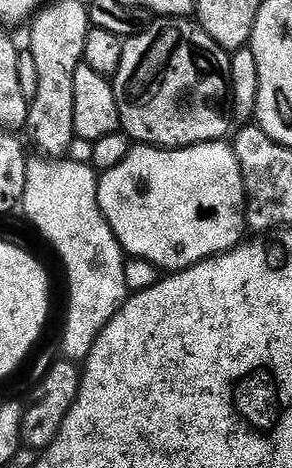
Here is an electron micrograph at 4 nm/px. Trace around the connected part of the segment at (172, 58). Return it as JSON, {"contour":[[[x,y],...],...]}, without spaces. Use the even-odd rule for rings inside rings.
{"contour":[[[159,17],[156,18],[144,31],[140,31],[138,35],[130,36],[123,44],[123,52],[121,53],[121,65],[117,69],[117,73],[113,76],[113,86],[115,88],[115,96],[117,97],[117,109],[119,110],[120,128],[136,144],[146,145],[148,147],[165,147],[174,149],[176,147],[192,147],[194,143],[214,143],[216,141],[226,140],[228,137],[227,130],[230,129],[231,123],[227,120],[227,111],[229,115],[229,107],[223,102],[228,102],[231,95],[231,61],[229,52],[226,51],[219,43],[213,41],[213,37],[209,37],[209,33],[205,33],[198,22],[192,21],[187,17]],[[215,95],[215,99],[219,103],[211,103],[211,98]]]}

